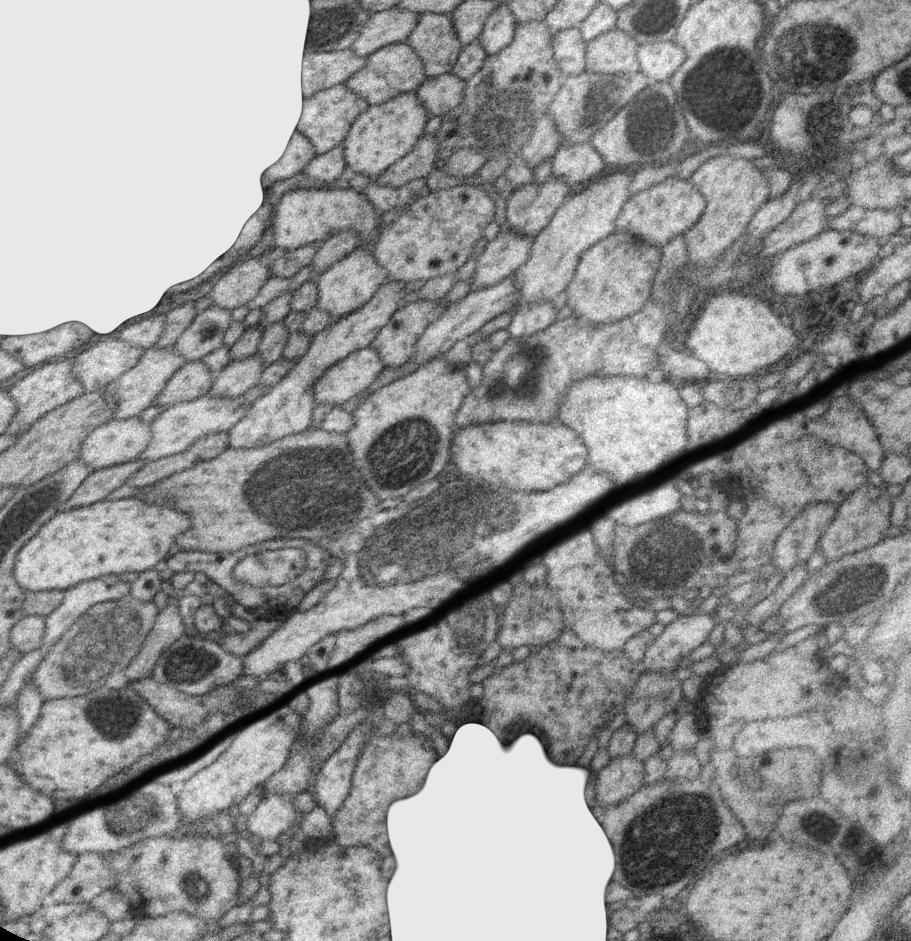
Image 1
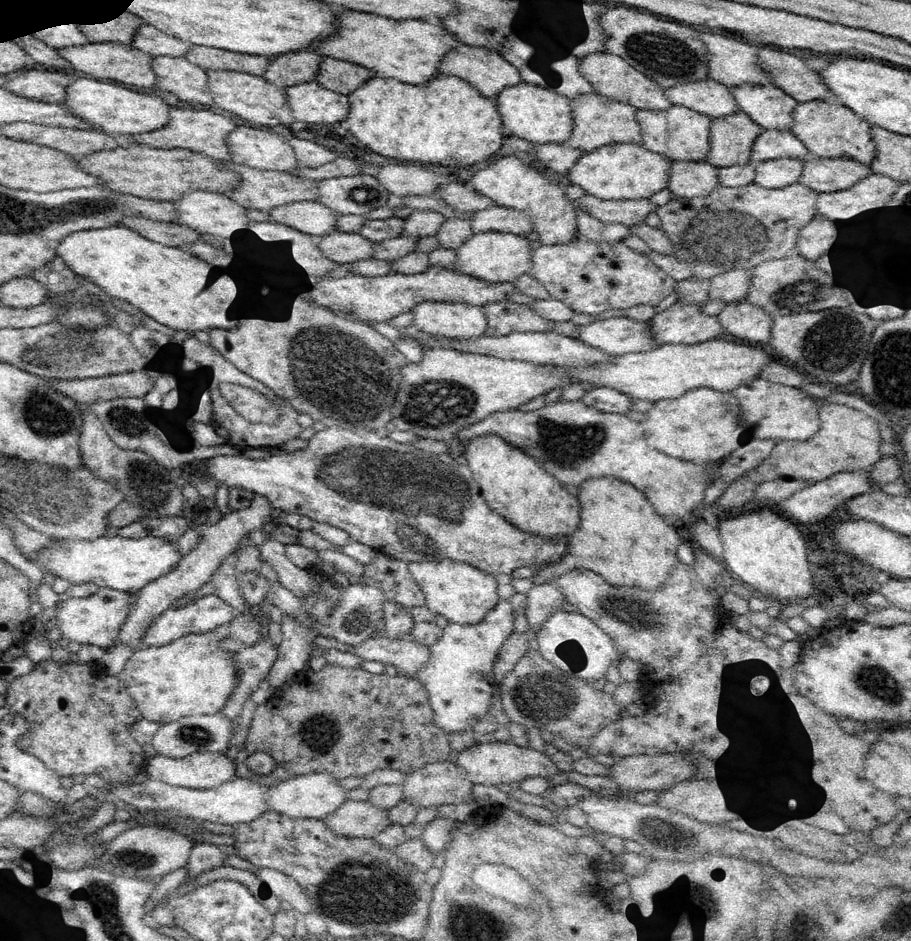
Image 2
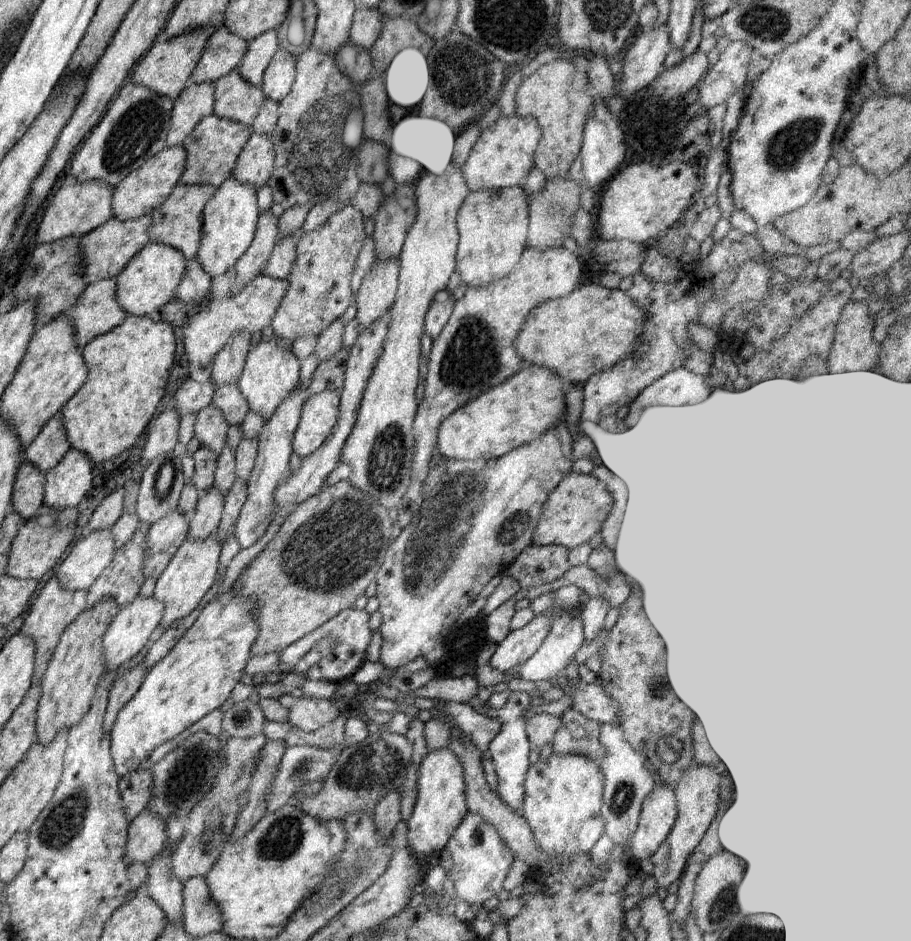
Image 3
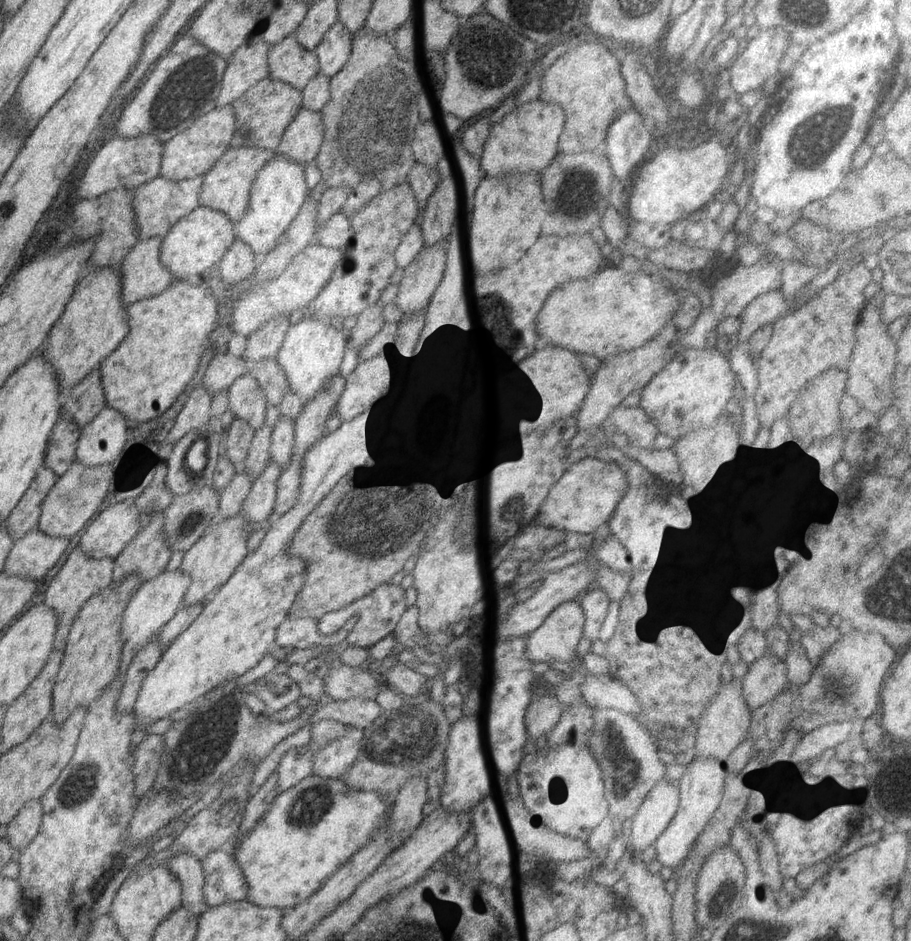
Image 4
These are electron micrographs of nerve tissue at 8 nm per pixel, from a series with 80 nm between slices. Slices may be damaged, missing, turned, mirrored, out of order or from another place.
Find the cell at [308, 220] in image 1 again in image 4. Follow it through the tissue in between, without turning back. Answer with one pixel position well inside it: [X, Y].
[298, 286]

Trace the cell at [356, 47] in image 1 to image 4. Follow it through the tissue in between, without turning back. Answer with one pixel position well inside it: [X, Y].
[247, 66]

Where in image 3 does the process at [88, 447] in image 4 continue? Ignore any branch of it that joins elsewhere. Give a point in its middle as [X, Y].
[66, 486]

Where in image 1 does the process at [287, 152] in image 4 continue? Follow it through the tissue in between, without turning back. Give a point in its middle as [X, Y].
[440, 94]

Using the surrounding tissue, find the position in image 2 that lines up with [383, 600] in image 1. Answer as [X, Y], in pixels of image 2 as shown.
[319, 500]

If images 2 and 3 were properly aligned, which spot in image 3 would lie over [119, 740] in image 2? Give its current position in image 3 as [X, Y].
[602, 876]

